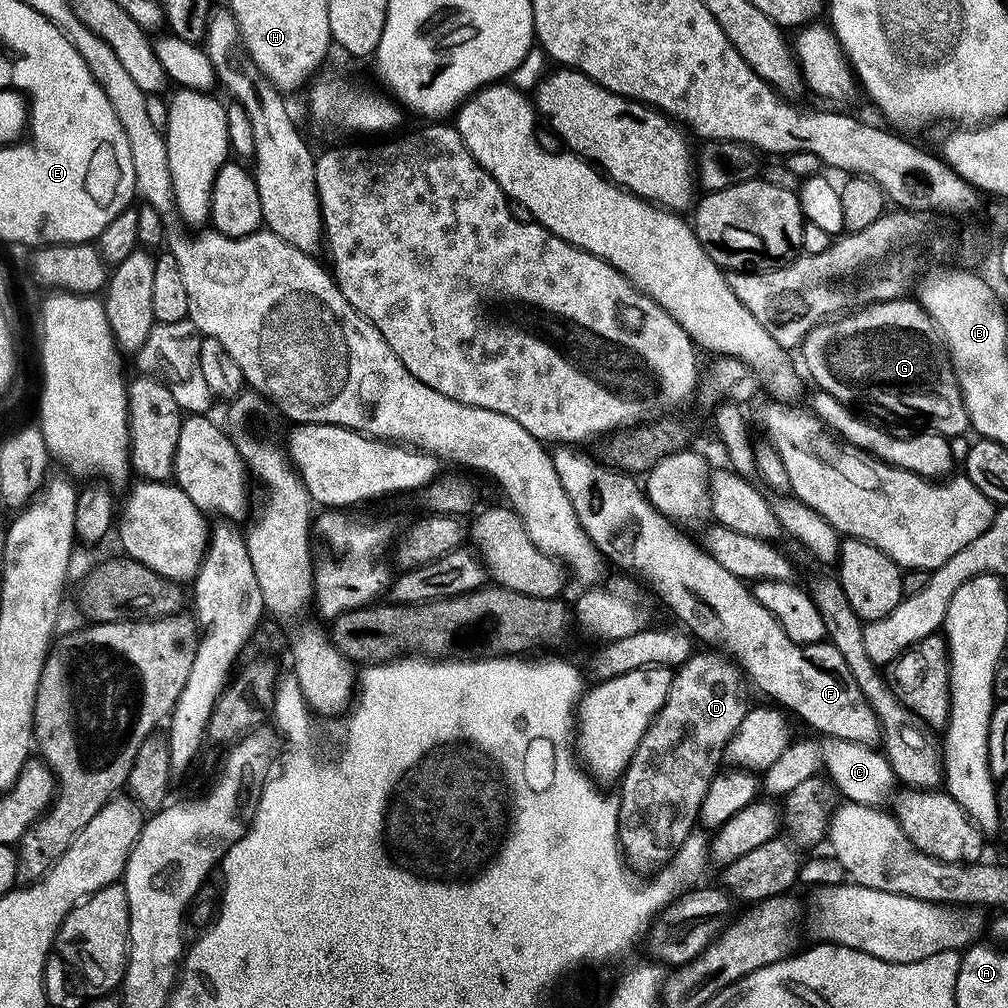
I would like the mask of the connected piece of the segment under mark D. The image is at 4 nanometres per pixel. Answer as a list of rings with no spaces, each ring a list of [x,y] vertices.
[[[702,651],[706,652],[693,653],[675,669],[666,702],[652,719],[642,742],[638,742],[638,750],[634,750],[634,758],[630,758],[628,769],[618,784],[620,850],[624,853],[628,867],[636,874],[655,874],[661,868],[669,867],[681,846],[693,835],[707,788],[718,775],[718,766],[720,760],[722,764],[725,759],[730,738],[736,733],[738,726],[742,726],[742,720],[750,707],[749,701],[744,701],[740,668],[719,651]]]

